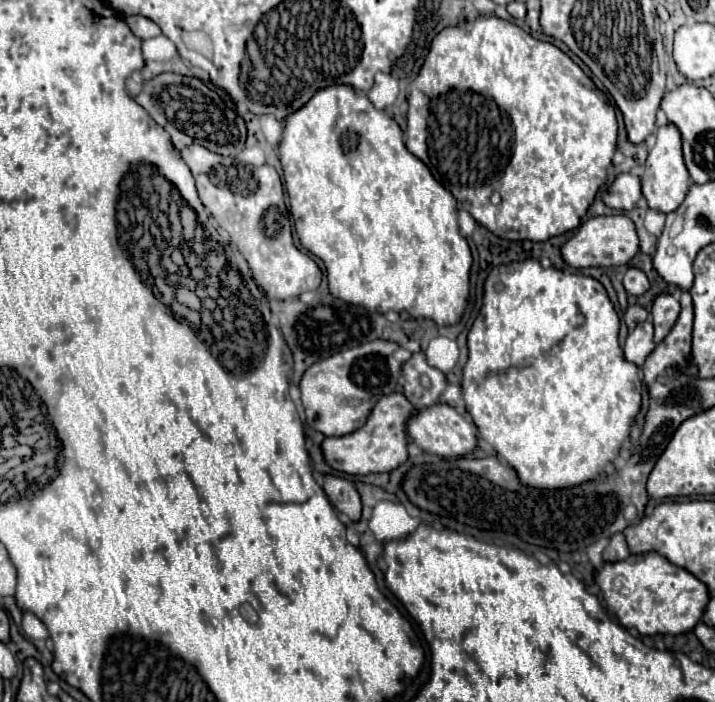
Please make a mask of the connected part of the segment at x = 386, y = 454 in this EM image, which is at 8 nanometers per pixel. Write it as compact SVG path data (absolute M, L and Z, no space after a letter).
M402 393L384 395L372 409L364 427L360 427L354 433L348 433L344 437L326 437L324 439L322 451L324 451L328 465L336 471L344 471L350 475L388 473L388 471L400 467L402 463L408 461L410 439L406 433L406 423L416 413L418 413L418 409Z

